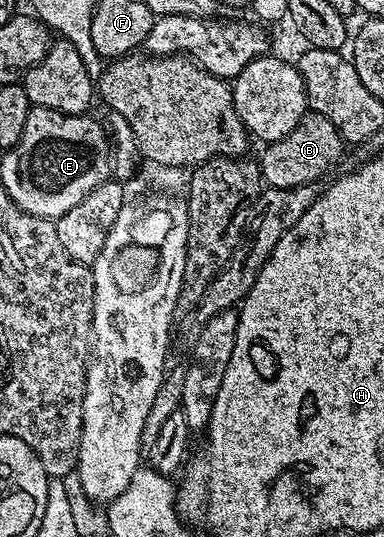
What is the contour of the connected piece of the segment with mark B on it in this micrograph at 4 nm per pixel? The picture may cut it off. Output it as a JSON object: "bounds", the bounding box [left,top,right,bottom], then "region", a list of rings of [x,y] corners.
{"bounds":[260,111,344,188],"region":[[[307,111],[300,118],[296,130],[292,130],[292,134],[279,140],[271,140],[263,148],[266,148],[260,155],[263,181],[271,188],[295,188],[321,181],[321,176],[329,168],[336,167],[342,156],[344,141],[336,126],[328,122],[324,114]]]}

